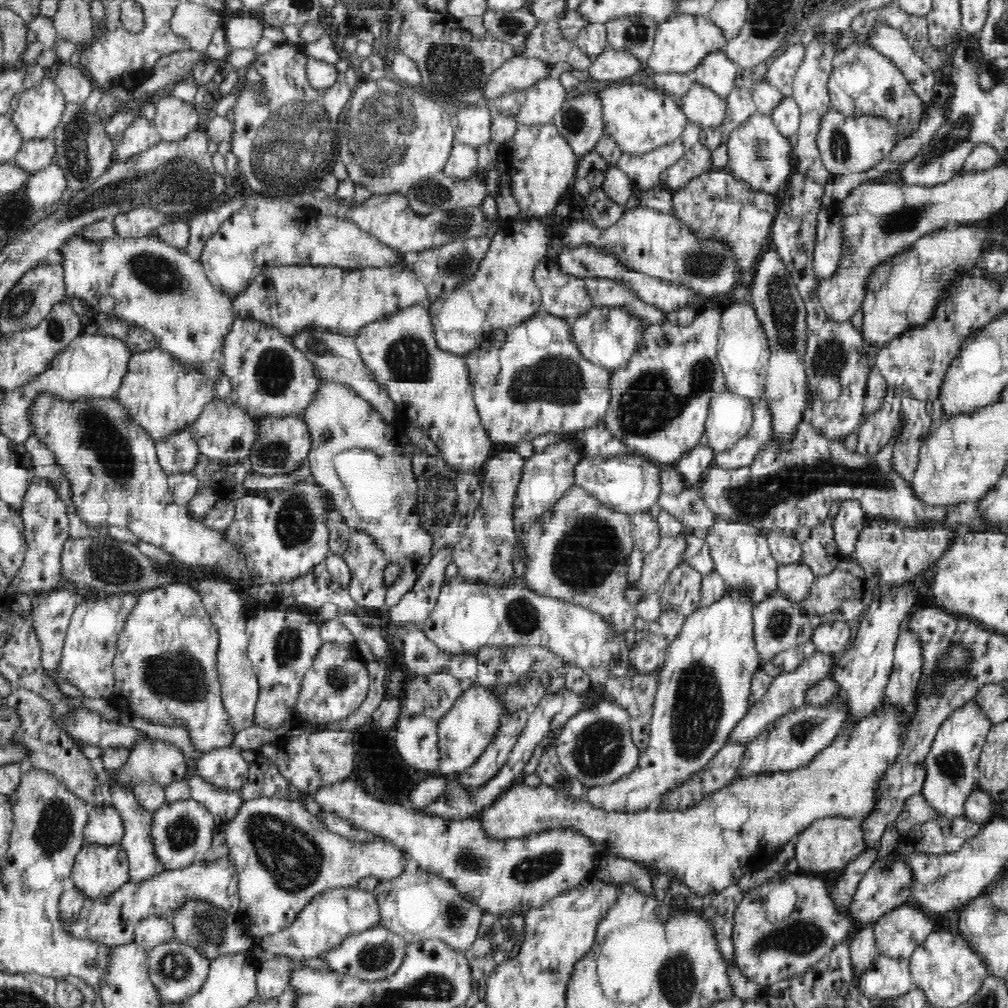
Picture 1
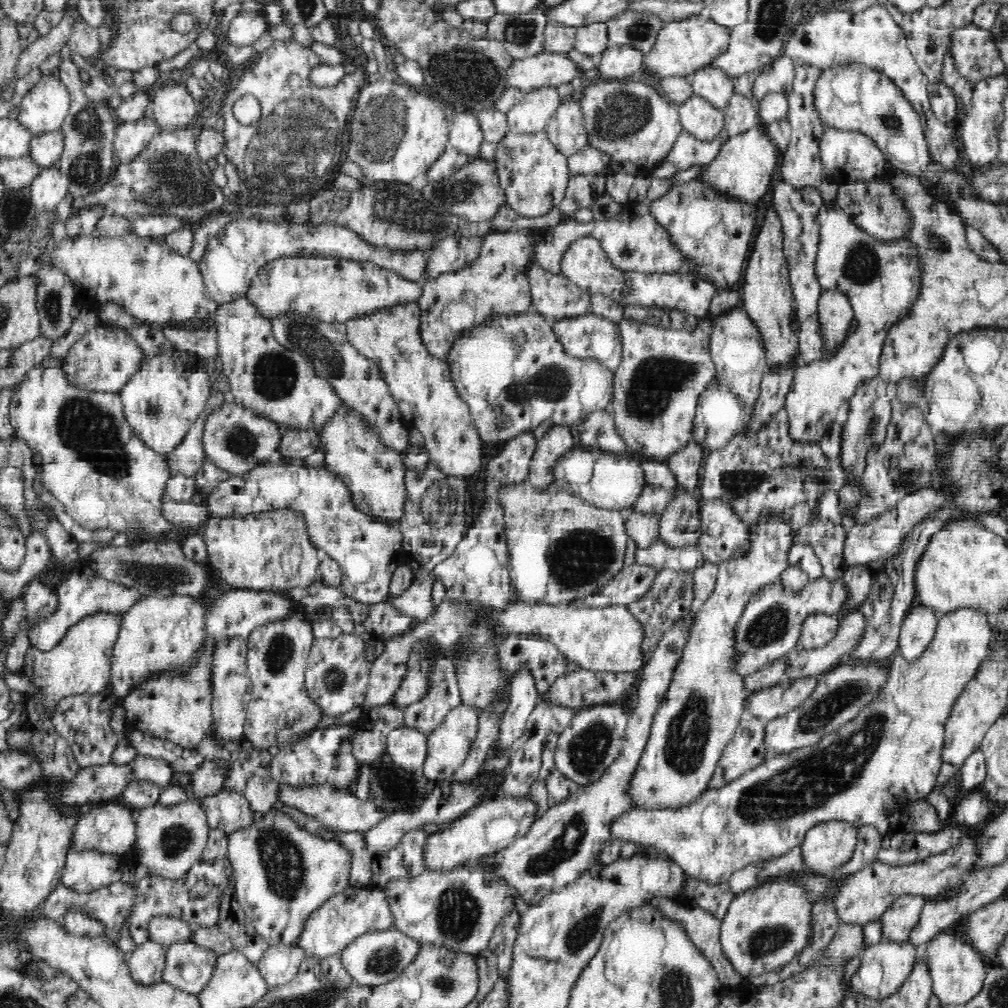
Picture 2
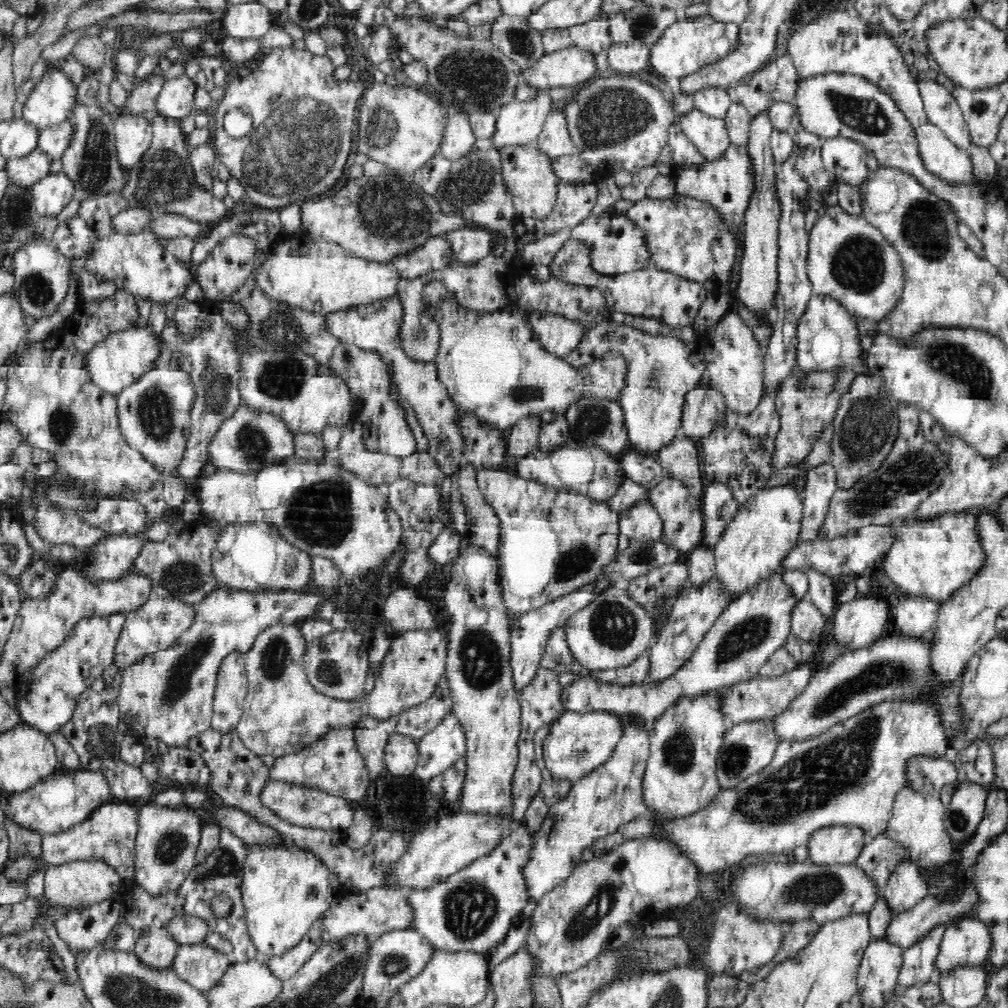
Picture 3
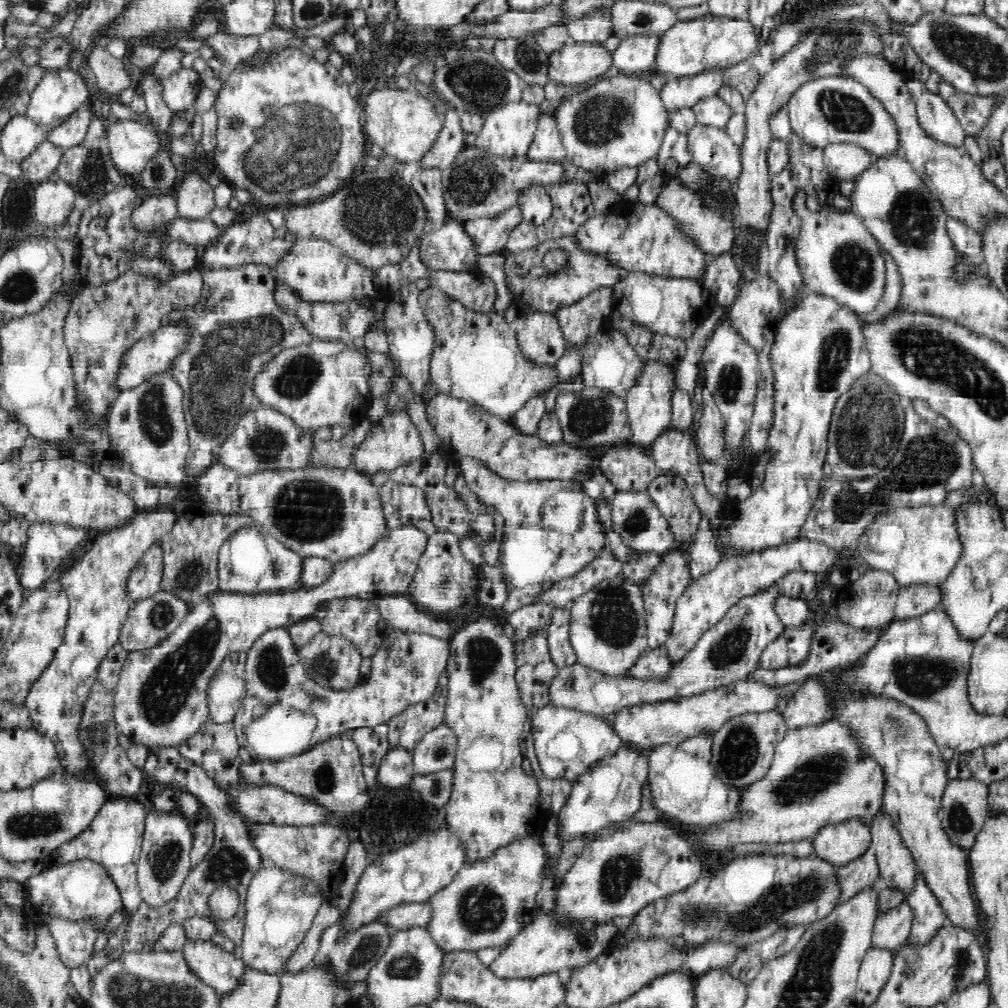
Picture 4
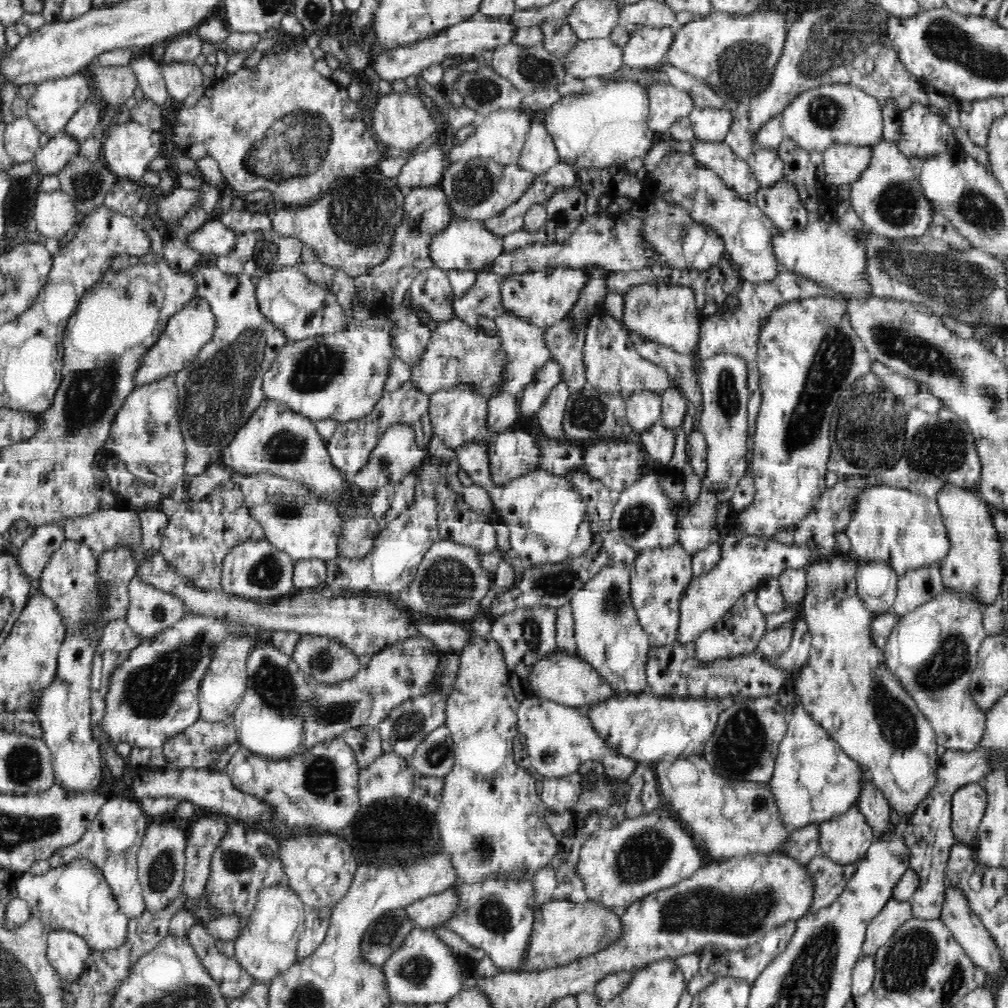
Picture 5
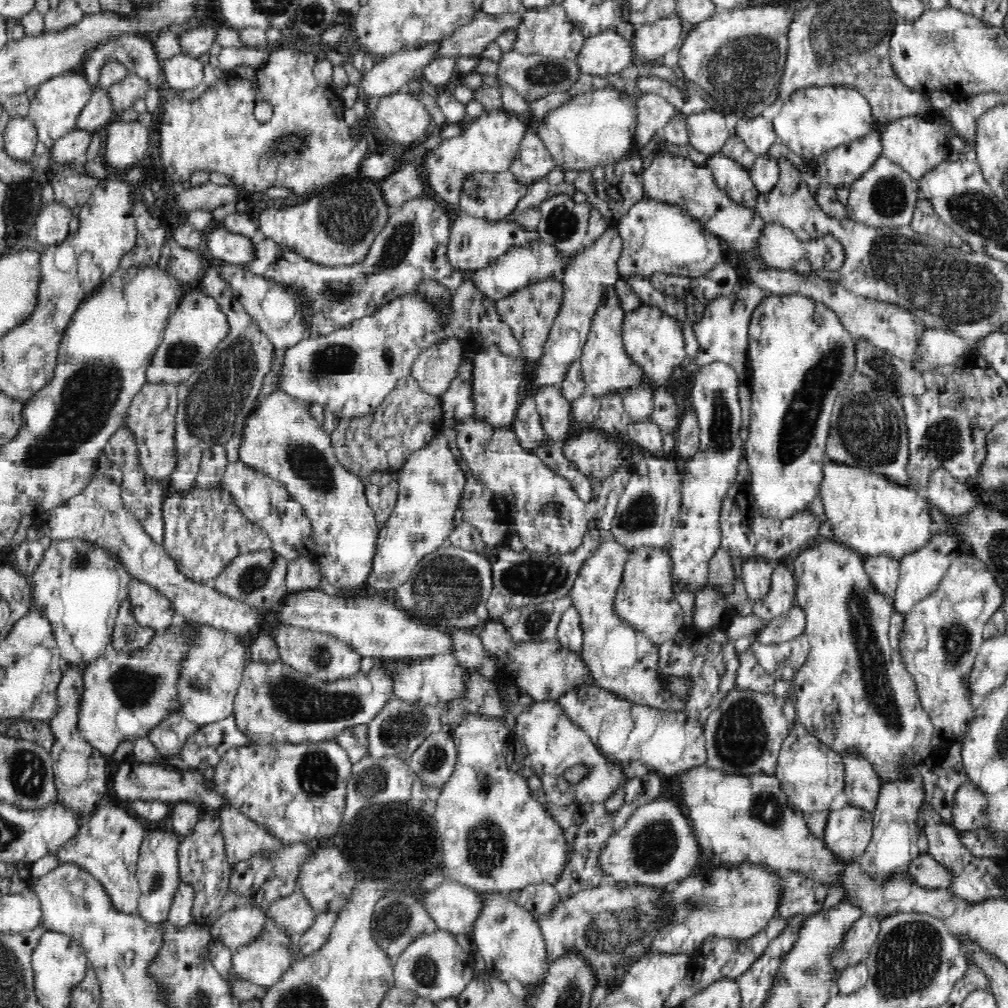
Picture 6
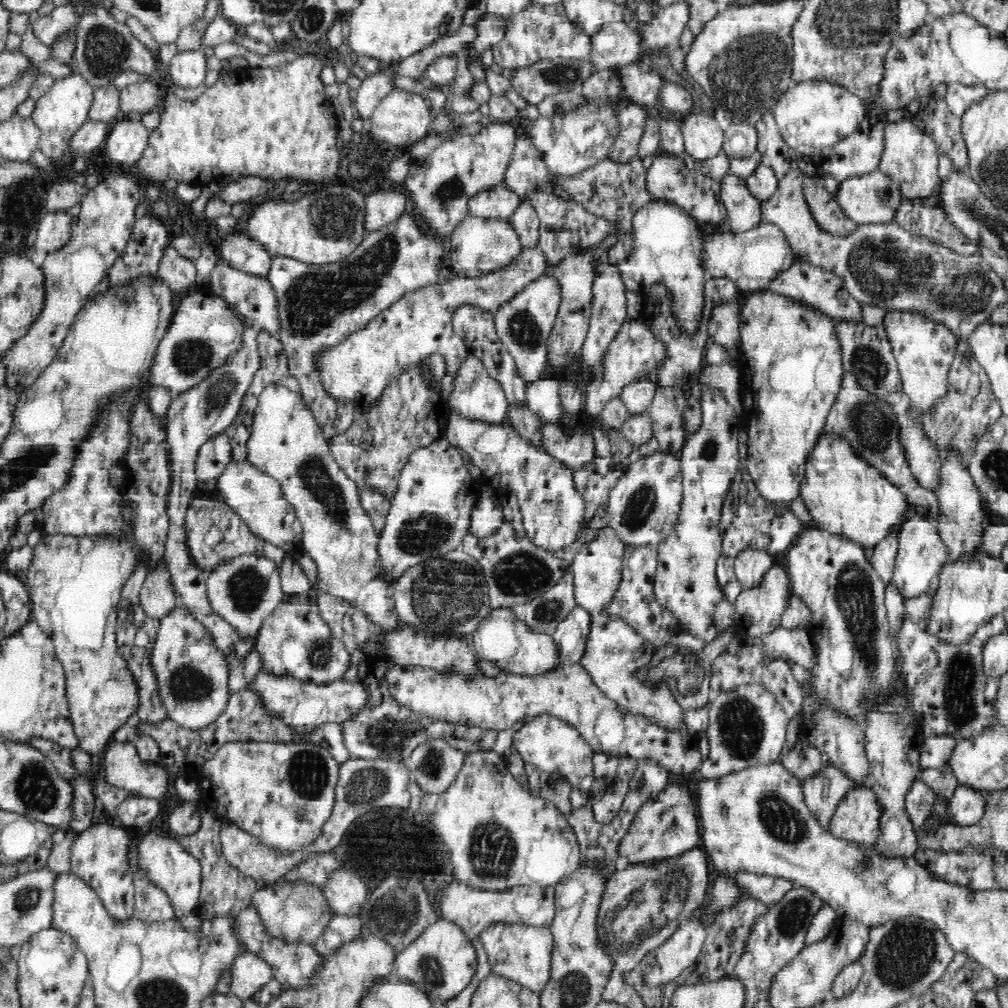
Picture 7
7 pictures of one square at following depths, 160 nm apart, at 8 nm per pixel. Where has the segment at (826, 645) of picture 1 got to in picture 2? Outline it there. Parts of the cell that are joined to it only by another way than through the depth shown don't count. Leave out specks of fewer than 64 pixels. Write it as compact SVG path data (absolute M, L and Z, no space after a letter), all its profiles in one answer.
M812 614L802 624L799 642L806 649L824 647L836 638L838 626L840 626L838 614Z

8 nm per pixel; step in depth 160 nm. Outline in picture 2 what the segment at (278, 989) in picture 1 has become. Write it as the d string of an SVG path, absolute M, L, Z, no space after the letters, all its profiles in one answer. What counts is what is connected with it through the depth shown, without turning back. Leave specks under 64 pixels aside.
M278 944L269 946L256 965L269 990L288 984L298 972L305 957L306 954L294 944Z

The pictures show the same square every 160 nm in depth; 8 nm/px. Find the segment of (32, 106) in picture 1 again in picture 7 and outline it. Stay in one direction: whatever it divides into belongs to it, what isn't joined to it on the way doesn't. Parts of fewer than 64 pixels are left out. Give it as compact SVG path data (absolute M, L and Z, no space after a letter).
M80 73L56 78L54 84L44 92L38 100L31 119L40 129L39 148L53 162L59 162L62 157L70 157L66 152L70 137L87 121L88 110L93 101L93 87Z

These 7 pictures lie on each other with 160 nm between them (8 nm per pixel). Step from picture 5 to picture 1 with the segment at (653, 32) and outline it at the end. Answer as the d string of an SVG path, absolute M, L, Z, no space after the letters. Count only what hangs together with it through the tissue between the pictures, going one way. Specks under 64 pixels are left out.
M609 47L591 59L591 63L589 77L598 82L611 84L634 76L641 68L641 62L628 51L618 52Z

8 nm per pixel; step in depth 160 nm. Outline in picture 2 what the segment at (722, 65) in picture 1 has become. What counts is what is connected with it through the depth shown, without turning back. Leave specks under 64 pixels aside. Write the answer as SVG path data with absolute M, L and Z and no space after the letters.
M708 64L692 74L693 94L707 98L712 105L724 110L734 92L734 83L727 72Z

